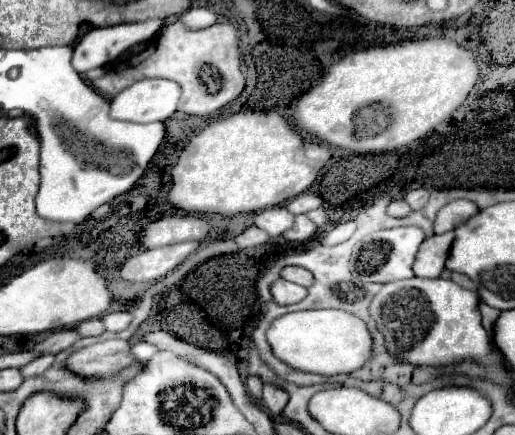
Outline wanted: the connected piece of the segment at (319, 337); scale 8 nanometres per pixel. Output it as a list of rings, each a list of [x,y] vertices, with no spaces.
[[[344,310],[290,312],[272,322],[266,340],[278,360],[300,372],[322,376],[350,374],[364,366],[372,352],[372,338],[366,324]]]

